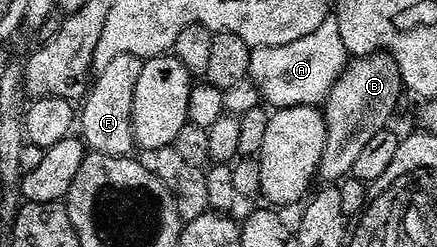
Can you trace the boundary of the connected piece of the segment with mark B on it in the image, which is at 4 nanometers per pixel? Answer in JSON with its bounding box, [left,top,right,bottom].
[316,53,403,181]

